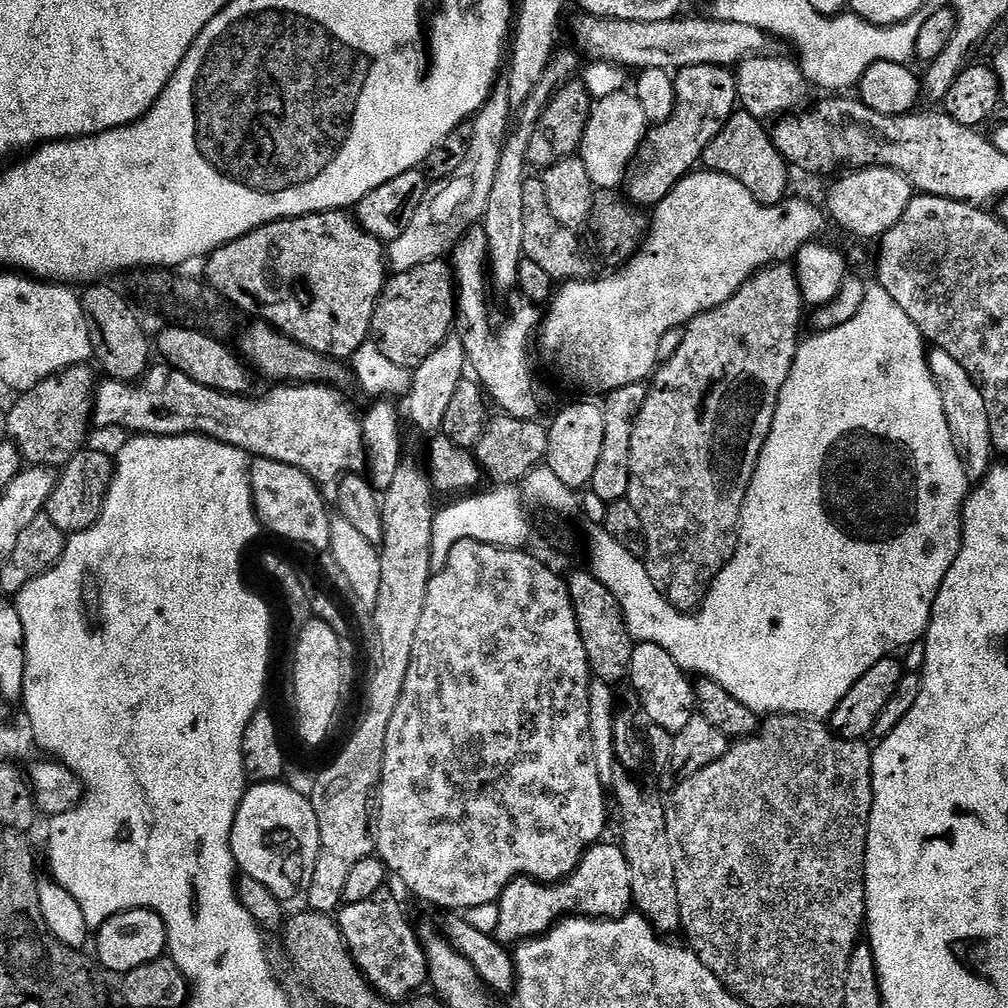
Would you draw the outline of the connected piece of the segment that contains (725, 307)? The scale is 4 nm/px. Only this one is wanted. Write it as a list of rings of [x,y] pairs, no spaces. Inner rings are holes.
[[[783,263],[774,264],[770,268],[761,268],[738,290],[738,294],[734,294],[734,298],[722,302],[722,306],[714,310],[703,312],[701,316],[695,316],[683,329],[684,337],[681,338],[676,353],[668,361],[665,359],[651,377],[648,397],[634,422],[634,438],[630,450],[630,486],[626,498],[632,503],[634,510],[638,510],[638,518],[642,518],[642,530],[646,534],[648,543],[646,563],[654,586],[674,607],[679,608],[685,614],[699,609],[708,594],[708,587],[715,582],[718,573],[728,565],[728,560],[736,553],[736,543],[740,537],[740,515],[746,498],[746,490],[754,478],[754,470],[758,466],[762,446],[770,434],[780,391],[792,369],[796,350],[802,343],[800,319],[803,318],[804,311],[806,311],[806,305],[804,296],[800,292],[795,267]]]

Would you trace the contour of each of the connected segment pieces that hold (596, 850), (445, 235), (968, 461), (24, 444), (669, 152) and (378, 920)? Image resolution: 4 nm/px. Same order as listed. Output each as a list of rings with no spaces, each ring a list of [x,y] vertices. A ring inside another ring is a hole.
[[[597,842],[578,862],[566,879],[559,882],[537,882],[527,878],[512,880],[499,898],[498,926],[495,937],[505,946],[516,946],[525,940],[542,936],[553,924],[578,916],[615,918],[628,915],[633,907],[630,890],[630,866],[619,843]]]
[[[497,83],[484,107],[471,121],[470,154],[466,154],[462,171],[449,180],[429,183],[426,198],[422,198],[422,203],[414,214],[414,222],[410,222],[405,232],[387,245],[386,264],[393,273],[414,270],[414,266],[447,257],[465,232],[483,221],[486,206],[490,206],[490,190],[494,187],[494,177],[498,174],[504,142],[508,139],[513,124],[514,109],[507,83]]]
[[[933,347],[928,352],[928,365],[942,394],[942,410],[946,410],[946,422],[950,426],[950,434],[954,438],[958,458],[966,470],[966,478],[969,482],[979,482],[992,469],[994,463],[990,418],[986,414],[986,402],[978,386],[970,378],[970,374],[966,374],[966,370],[962,370],[960,363],[950,358],[950,354],[946,354],[946,350]]]
[[[79,364],[43,380],[30,391],[21,393],[7,411],[9,439],[20,450],[21,459],[33,467],[60,468],[83,448],[92,426],[92,401],[98,379],[88,364]]]
[[[703,64],[681,68],[675,73],[674,79],[676,108],[672,116],[666,122],[649,127],[624,176],[623,195],[644,210],[655,209],[668,197],[670,190],[674,190],[680,179],[701,163],[706,146],[710,146],[710,142],[738,108],[736,77],[727,67]]]
[[[389,887],[360,904],[344,904],[336,921],[360,972],[382,997],[402,1002],[423,989],[422,984],[428,980],[424,947],[417,929],[414,930],[403,906]]]

